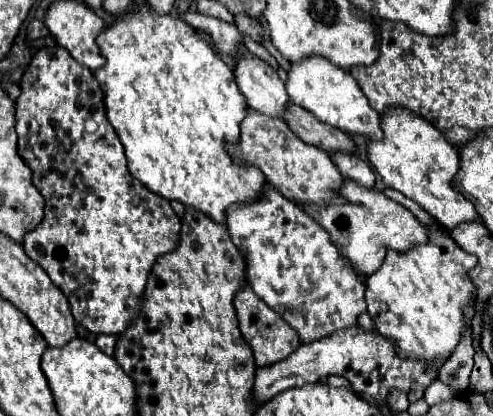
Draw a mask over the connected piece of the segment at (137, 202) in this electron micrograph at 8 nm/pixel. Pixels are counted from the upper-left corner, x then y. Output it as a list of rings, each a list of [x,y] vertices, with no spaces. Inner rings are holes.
[[[59,45],[39,49],[39,51],[33,55],[33,59],[31,59],[27,71],[23,73],[19,87],[21,87],[21,95],[19,95],[17,101],[15,101],[15,105],[17,105],[17,113],[15,113],[17,123],[15,123],[15,129],[17,129],[17,135],[19,135],[19,147],[17,147],[17,151],[19,151],[21,159],[29,165],[31,173],[33,173],[33,177],[31,177],[31,179],[33,179],[33,185],[37,187],[37,191],[39,191],[39,193],[43,195],[43,199],[45,199],[45,215],[43,215],[43,221],[39,223],[39,227],[35,227],[33,231],[25,233],[23,249],[25,249],[25,253],[27,253],[35,263],[39,263],[39,265],[45,269],[45,273],[51,277],[53,285],[57,285],[57,287],[63,291],[63,295],[65,295],[67,301],[69,301],[69,307],[71,307],[73,317],[75,317],[75,321],[77,321],[81,327],[85,327],[87,331],[97,333],[97,335],[99,335],[99,333],[119,335],[121,331],[127,329],[127,325],[137,317],[137,313],[139,313],[139,309],[141,309],[141,295],[143,295],[143,291],[145,291],[145,283],[147,283],[147,277],[149,277],[151,267],[155,265],[155,259],[157,259],[159,255],[163,255],[163,253],[167,253],[167,251],[173,251],[173,249],[177,247],[181,221],[179,221],[179,217],[173,213],[173,209],[171,209],[171,205],[169,205],[167,199],[161,199],[161,197],[153,195],[153,191],[147,191],[147,187],[145,187],[141,181],[133,179],[133,175],[129,173],[129,169],[127,169],[127,159],[125,159],[125,149],[121,147],[121,141],[117,139],[117,133],[113,131],[113,127],[107,123],[103,93],[101,93],[99,85],[97,85],[97,81],[93,79],[93,73],[91,73],[87,67],[81,67],[81,65],[69,55],[67,49],[63,49],[63,47],[59,47]],[[87,119],[91,119],[91,121],[97,123],[97,129],[95,129],[93,133],[87,133],[87,131],[85,131],[85,121],[87,121]]]

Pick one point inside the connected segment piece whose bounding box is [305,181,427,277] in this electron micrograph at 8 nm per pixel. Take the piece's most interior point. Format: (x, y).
(369, 223)

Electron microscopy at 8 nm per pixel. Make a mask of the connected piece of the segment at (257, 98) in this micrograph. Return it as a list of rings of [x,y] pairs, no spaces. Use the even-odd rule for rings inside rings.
[[[241,49],[235,55],[233,75],[249,107],[263,115],[283,117],[281,111],[285,111],[289,95],[285,93],[285,85],[277,71],[269,63],[255,57],[247,49]]]

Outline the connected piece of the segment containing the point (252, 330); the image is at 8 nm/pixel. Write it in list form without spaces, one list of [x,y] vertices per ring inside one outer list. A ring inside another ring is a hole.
[[[245,283],[237,295],[235,295],[235,311],[237,311],[237,319],[239,319],[239,327],[241,327],[241,335],[243,339],[249,343],[251,351],[253,351],[253,357],[255,357],[255,363],[257,367],[265,367],[265,365],[273,365],[281,359],[287,359],[291,351],[295,351],[301,341],[299,341],[299,335],[297,331],[293,331],[293,327],[289,327],[281,315],[277,315],[271,307],[267,307],[263,303],[263,299],[259,299],[249,283]]]

